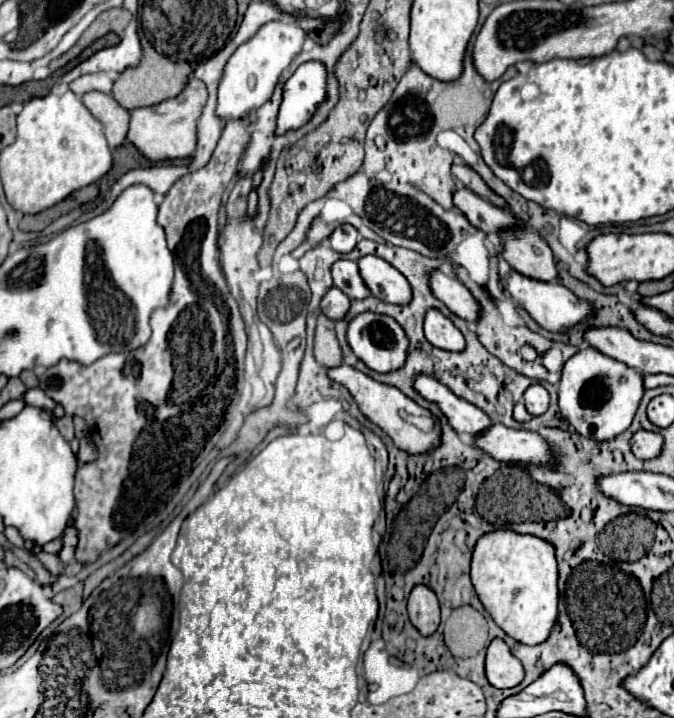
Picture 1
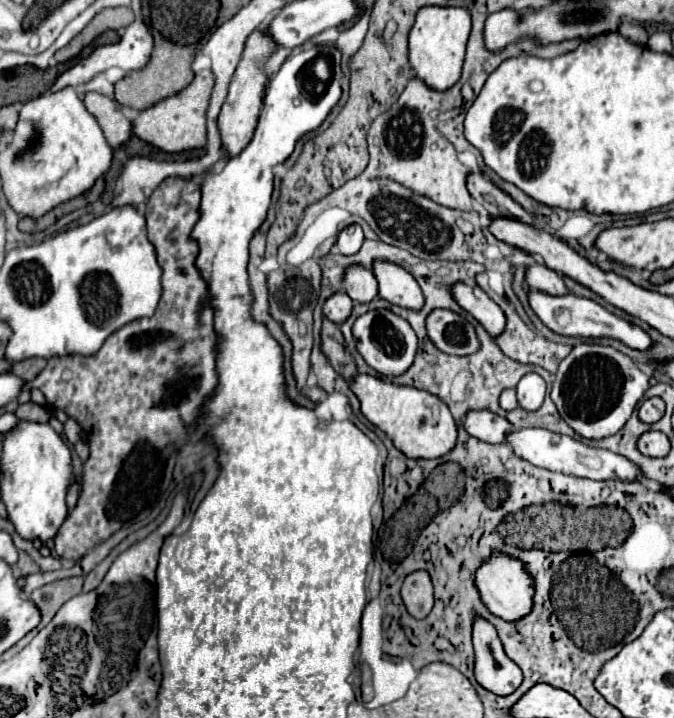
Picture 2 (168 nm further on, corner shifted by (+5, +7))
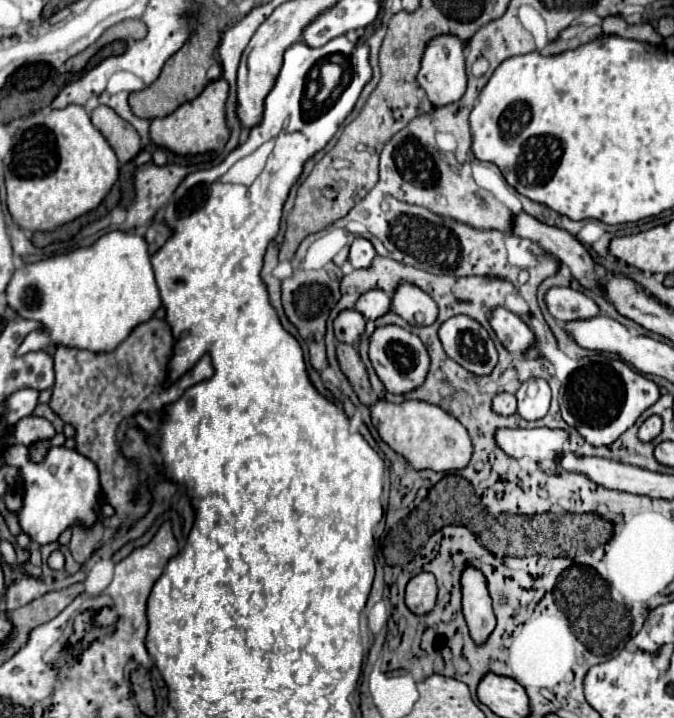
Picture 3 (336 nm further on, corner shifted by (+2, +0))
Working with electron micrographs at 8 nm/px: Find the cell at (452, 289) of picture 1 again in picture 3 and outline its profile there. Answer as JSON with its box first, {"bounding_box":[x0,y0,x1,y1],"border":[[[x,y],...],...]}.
{"bounding_box":[489,307,537,355],"border":[[[499,307],[499,309],[495,309],[491,313],[489,321],[491,321],[491,327],[495,329],[499,341],[505,345],[505,349],[509,353],[521,355],[527,349],[535,347],[535,343],[537,343],[535,335],[533,335],[529,325],[519,315]]]}

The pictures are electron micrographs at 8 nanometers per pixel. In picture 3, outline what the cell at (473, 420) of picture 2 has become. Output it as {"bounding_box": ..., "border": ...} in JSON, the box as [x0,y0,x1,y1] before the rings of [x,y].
{"bounding_box":[497,429,569,475],"border":[[[499,429],[497,443],[499,447],[515,457],[529,457],[545,473],[559,475],[559,457],[565,451],[569,433],[565,429]]]}

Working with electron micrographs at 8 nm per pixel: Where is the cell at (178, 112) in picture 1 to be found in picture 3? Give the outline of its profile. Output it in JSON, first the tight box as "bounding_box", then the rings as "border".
{"bounding_box":[151,79,231,155],"border":[[[217,79],[211,81],[199,97],[183,103],[177,111],[167,117],[159,117],[151,121],[151,141],[159,147],[165,147],[177,155],[197,155],[205,151],[221,151],[231,135],[225,121],[225,101],[227,101],[229,85],[227,81]]]}

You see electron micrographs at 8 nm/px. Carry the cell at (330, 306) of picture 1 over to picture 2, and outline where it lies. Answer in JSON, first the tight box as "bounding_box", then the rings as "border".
{"bounding_box":[322,292,352,324],"border":[[[334,292],[332,296],[326,298],[326,302],[324,302],[324,306],[322,306],[322,312],[324,312],[324,316],[330,318],[332,322],[342,324],[342,322],[350,316],[350,312],[352,312],[352,300],[350,300],[350,296],[344,294],[344,292]]]}

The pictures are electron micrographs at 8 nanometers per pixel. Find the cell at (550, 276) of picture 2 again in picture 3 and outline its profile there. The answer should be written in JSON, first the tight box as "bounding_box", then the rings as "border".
{"bounding_box":[547,287,599,321],"border":[[[553,287],[547,293],[547,307],[557,321],[585,321],[599,315],[599,307],[593,299],[581,291],[569,287]]]}

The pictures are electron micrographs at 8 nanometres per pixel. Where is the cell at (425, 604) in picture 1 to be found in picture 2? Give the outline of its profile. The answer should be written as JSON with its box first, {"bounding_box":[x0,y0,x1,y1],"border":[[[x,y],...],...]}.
{"bounding_box":[402,570,434,620],"border":[[[418,570],[406,576],[402,584],[402,600],[410,616],[416,620],[422,620],[430,614],[434,606],[434,596],[432,596],[432,582],[428,572]]]}

